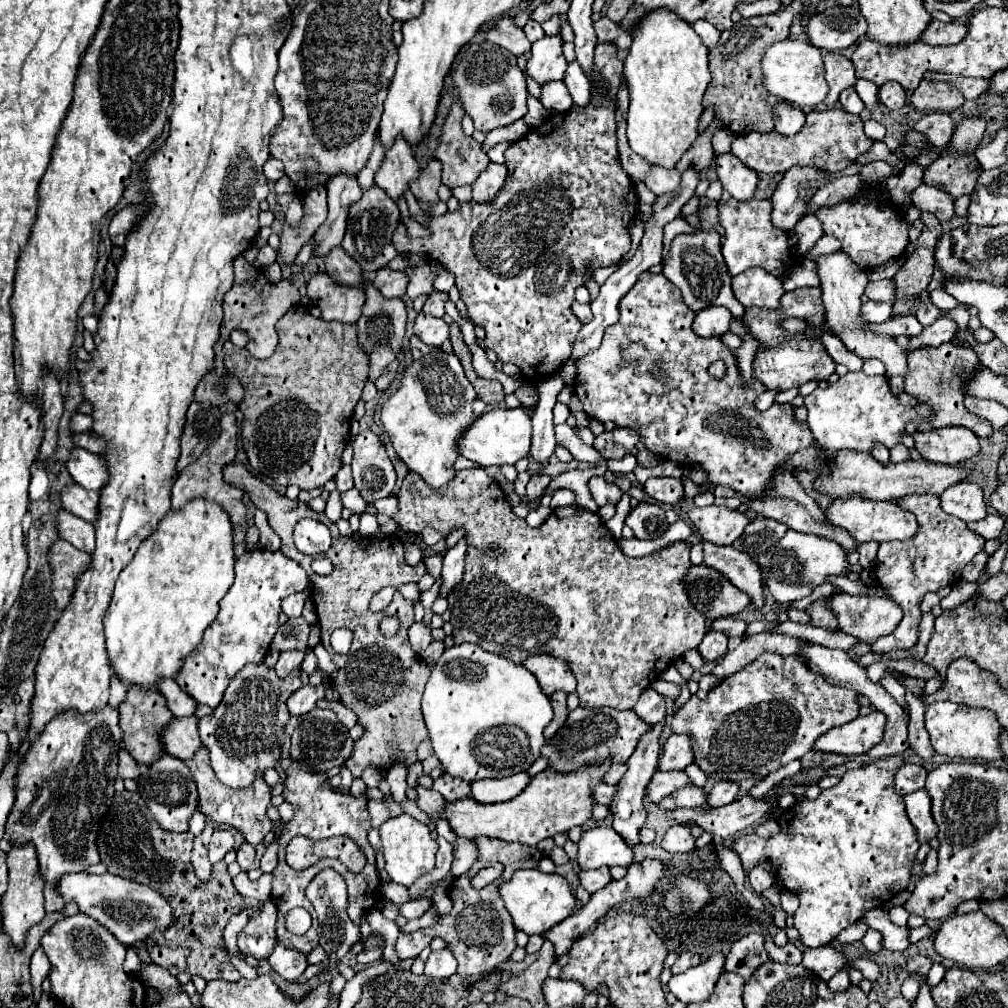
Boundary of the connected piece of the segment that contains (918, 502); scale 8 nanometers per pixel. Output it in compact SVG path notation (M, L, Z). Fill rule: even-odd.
M908 495L906 499L898 503L916 515L920 531L916 533L914 539L880 543L878 547L874 573L880 585L886 587L888 597L894 599L904 611L904 619L894 629L894 633L886 635L886 639L878 639L878 643L872 645L872 651L878 651L878 653L888 653L896 649L912 649L918 641L918 623L922 619L922 617L916 617L916 613L920 611L918 609L920 599L928 591L938 591L946 585L952 585L954 579L958 581L966 563L984 547L982 535L970 531L964 521L940 509L938 495Z

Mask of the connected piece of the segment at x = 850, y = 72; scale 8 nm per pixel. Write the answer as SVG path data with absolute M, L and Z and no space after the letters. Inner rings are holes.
M826 53L824 67L826 67L826 81L830 85L826 105L834 105L838 101L838 95L842 93L842 89L854 87L854 83L858 81L856 69L854 69L852 61L842 53Z

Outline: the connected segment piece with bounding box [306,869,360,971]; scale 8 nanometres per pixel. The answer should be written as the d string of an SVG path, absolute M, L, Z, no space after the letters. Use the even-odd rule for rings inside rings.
M322 869L308 885L306 889L306 897L310 899L310 903L316 909L320 927L318 927L318 937L320 937L320 945L324 947L324 951L328 953L328 961L324 971L332 969L340 957L344 957L350 947L360 939L360 929L350 921L346 907L348 907L348 891L346 891L346 881L342 879L340 873L336 873L334 869Z

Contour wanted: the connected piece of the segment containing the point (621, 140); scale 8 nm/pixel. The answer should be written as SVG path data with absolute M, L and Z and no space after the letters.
M616 111L616 115L618 115L618 151L620 151L622 167L634 183L640 183L640 181L644 181L646 173L650 171L650 165L640 155L634 155L634 151L630 149L628 137L626 137L626 121L620 111Z

